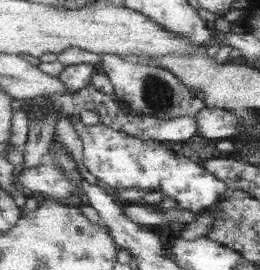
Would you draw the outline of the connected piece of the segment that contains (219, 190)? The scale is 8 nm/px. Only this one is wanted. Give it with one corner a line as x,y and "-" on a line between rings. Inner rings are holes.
80,119
74,127
83,141
83,164
86,169
112,188
160,191
176,200
179,207
197,214
205,212
221,201
230,188
203,165
185,157
182,142
139,139
102,123
85,126

